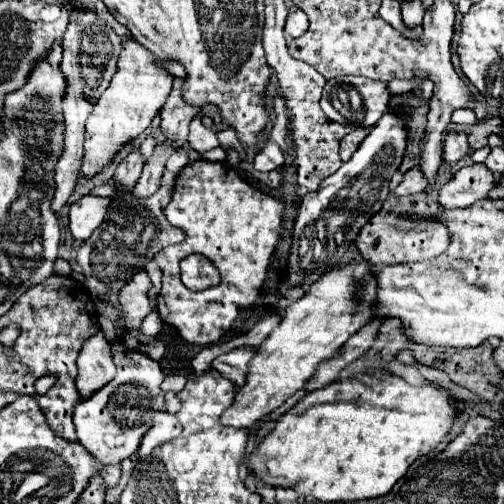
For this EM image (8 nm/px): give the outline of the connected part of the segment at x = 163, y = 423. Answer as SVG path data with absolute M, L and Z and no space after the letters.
M157 411L157 415L153 417L153 427L145 433L145 439L141 439L141 447L139 447L137 453L141 457L151 455L151 451L157 445L161 445L161 443L165 443L165 441L181 435L181 429L183 427L181 427L177 415L167 413L167 411Z

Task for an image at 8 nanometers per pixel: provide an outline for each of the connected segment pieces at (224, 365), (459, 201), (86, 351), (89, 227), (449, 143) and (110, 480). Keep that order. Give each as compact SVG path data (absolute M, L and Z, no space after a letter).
M237 347L229 353L219 355L213 361L213 369L217 369L221 375L231 379L237 387L243 387L247 379L249 363L253 361L255 355L257 355L257 347Z
M485 163L459 169L453 179L439 189L439 203L447 209L463 209L479 199L487 199L495 185L493 171Z
M97 331L91 339L83 343L77 367L79 375L75 383L83 399L85 395L89 395L89 391L97 391L97 387L103 387L105 383L109 383L109 379L113 379L117 369L113 363L111 345L103 331Z
M85 195L69 207L69 231L77 241L85 241L101 225L109 197Z
M451 131L445 139L445 151L443 151L443 159L447 165L461 161L469 151L469 143L467 143L467 135L461 131Z
M105 465L101 469L101 477L107 483L107 487L117 487L119 477L121 477L121 465Z

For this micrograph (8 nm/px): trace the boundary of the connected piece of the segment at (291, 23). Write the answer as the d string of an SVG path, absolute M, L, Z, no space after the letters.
M297 9L297 11L293 11L293 13L287 15L285 33L287 33L289 37L293 37L293 39L295 39L295 37L301 37L301 35L307 31L307 27L309 27L309 19L307 19L305 11Z

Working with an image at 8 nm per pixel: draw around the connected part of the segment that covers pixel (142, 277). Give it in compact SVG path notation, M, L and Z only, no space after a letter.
M139 271L121 291L118 293L118 300L121 306L121 323L125 325L127 331L139 329L143 317L153 309L149 299L147 299L147 291L151 289L151 279L147 275L147 271Z

